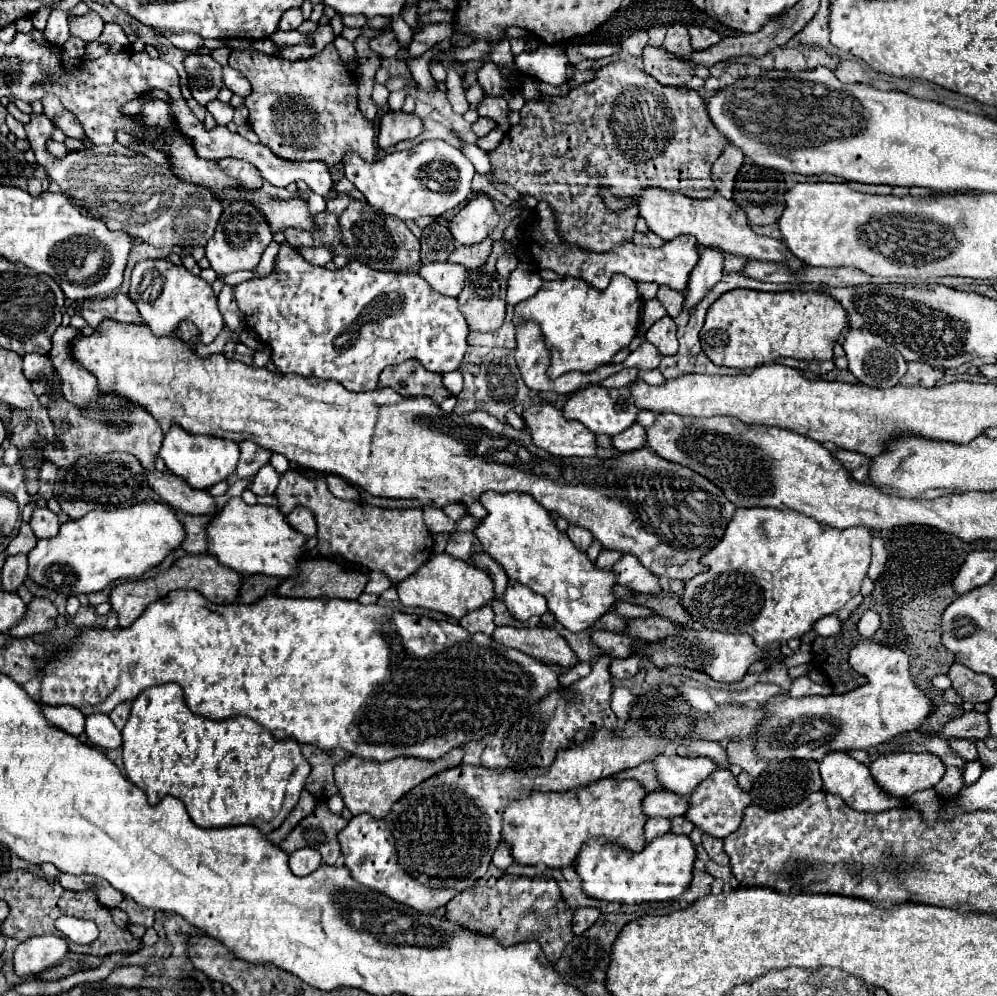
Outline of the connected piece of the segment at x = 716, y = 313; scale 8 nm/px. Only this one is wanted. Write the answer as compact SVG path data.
M736 289L724 293L706 315L700 331L702 349L716 365L736 369L756 369L778 357L800 361L832 359L832 347L840 333L848 327L844 307L822 291L784 291L764 293L752 289Z

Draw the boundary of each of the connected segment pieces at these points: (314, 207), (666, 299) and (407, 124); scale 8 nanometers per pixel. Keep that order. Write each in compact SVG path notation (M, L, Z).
M309 192L308 197L308 208L312 215L316 215L326 210L326 200L322 196L314 192Z
M660 287L656 299L664 305L664 309L668 311L670 317L678 317L678 315L680 315L682 305L684 305L684 295L682 295L682 293L672 291L672 289L668 289L668 287Z
M388 111L382 115L380 121L380 135L378 135L378 145L382 149L392 147L400 141L414 139L422 133L422 119L414 113L402 113L402 111Z

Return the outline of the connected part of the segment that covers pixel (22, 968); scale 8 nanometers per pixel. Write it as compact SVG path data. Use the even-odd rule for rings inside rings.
M40 935L20 943L14 951L14 973L28 977L58 965L68 953L68 943L56 935Z

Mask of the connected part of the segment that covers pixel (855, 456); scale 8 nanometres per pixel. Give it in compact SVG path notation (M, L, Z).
M838 449L834 453L836 459L840 459L848 471L852 471L854 479L860 481L860 483L870 483L870 463L872 459L868 455L862 455L862 453L854 453L854 451L844 451L844 449Z

